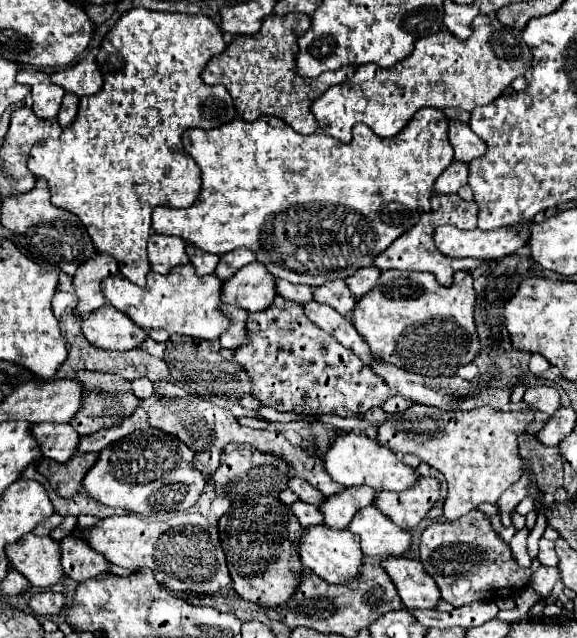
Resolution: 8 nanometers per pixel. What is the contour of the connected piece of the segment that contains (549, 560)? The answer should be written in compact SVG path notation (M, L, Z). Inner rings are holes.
M540 539L540 555L538 555L538 561L542 565L556 565L558 563L558 557L556 557L556 551L554 551L554 541L548 541L548 539Z

